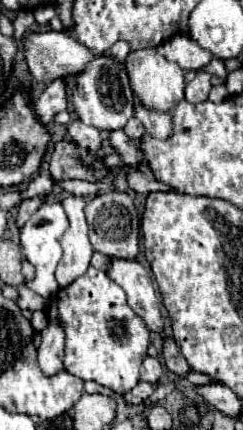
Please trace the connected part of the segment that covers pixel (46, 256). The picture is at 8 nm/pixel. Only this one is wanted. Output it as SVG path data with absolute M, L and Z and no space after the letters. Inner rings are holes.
M49 199L31 215L31 219L21 229L21 253L37 271L35 279L31 283L27 283L27 287L33 289L35 293L43 295L43 297L49 297L51 293L55 293L59 289L59 285L53 277L53 271L55 271L55 267L57 267L57 263L61 261L61 255L63 255L59 239L65 233L67 225L69 225L69 221L67 221L67 215L63 211L63 205L55 199Z

